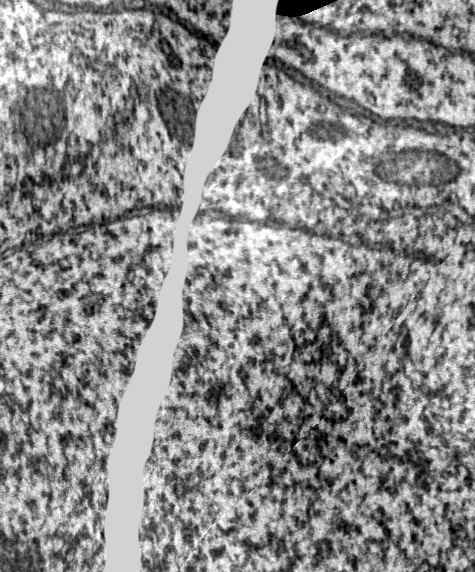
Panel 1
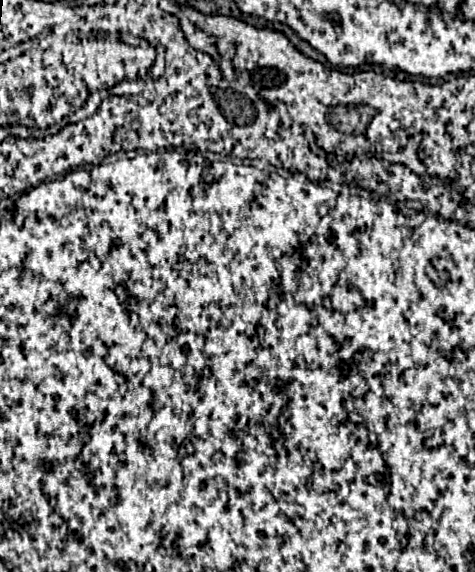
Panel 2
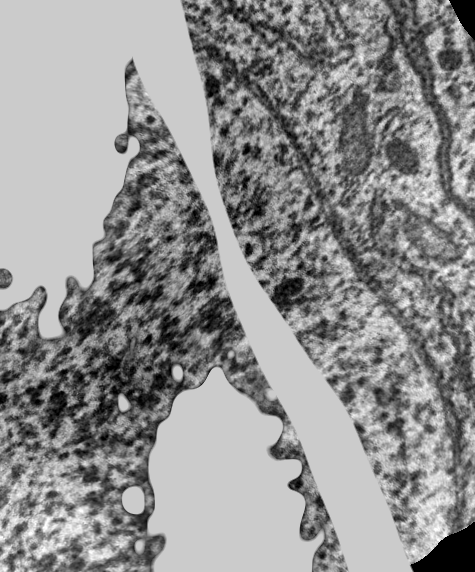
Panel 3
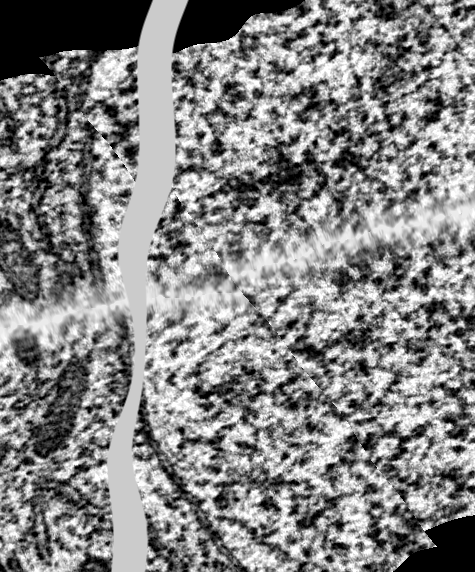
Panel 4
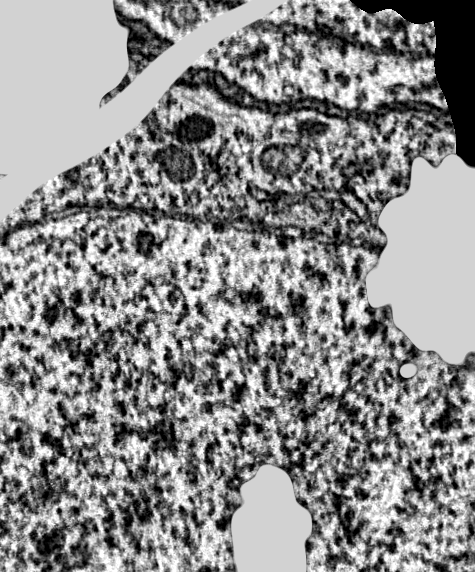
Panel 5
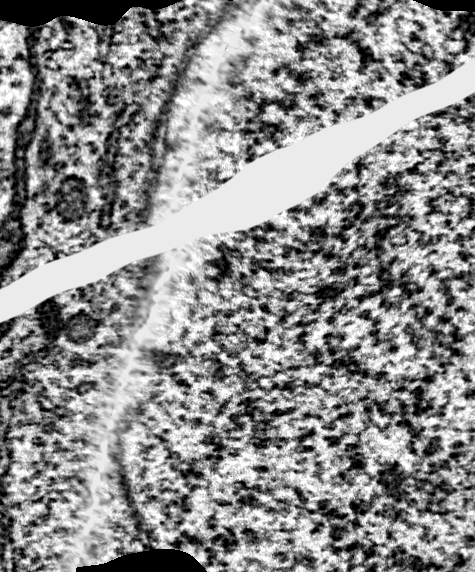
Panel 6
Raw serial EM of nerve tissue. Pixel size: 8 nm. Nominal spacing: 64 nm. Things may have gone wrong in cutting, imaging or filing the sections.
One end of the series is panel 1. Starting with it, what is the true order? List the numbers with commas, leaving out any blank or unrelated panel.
1, 4, 3, 2, 5, 6

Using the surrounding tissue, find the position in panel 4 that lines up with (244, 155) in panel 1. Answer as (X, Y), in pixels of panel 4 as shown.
(68, 401)

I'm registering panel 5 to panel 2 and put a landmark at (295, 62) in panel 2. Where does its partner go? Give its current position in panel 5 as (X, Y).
(228, 107)

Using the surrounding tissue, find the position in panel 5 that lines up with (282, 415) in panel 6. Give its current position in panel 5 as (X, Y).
(101, 367)

